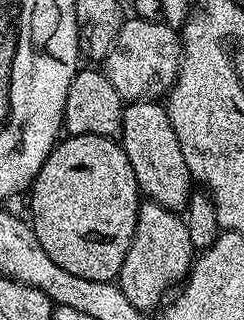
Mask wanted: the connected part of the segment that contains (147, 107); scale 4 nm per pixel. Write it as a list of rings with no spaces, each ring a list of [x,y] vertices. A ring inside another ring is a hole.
[[[162,101],[127,102],[124,105],[121,145],[125,156],[129,156],[129,164],[133,164],[133,176],[137,176],[142,197],[161,204],[163,208],[186,211],[187,201],[193,193],[193,179]]]

